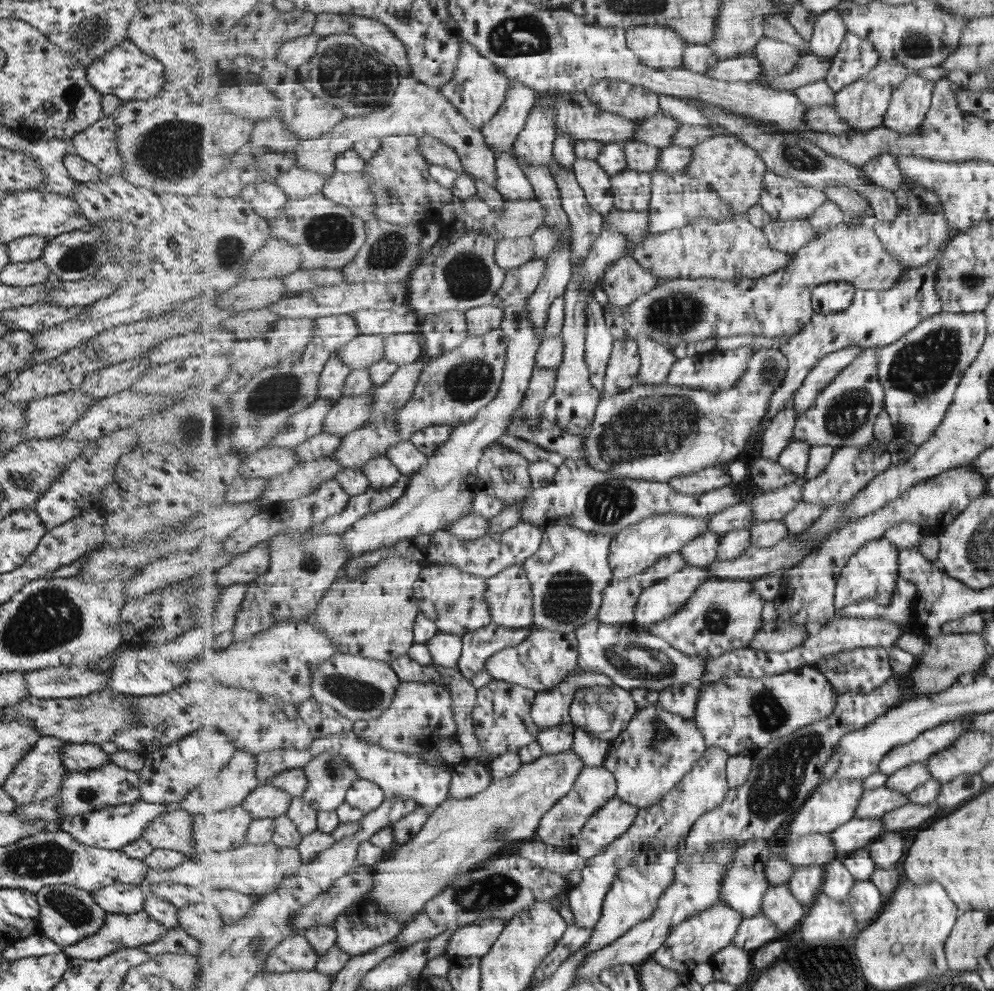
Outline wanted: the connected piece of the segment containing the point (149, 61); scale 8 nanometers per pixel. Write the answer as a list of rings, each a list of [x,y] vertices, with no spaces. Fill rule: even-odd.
[[[126,37],[116,44],[115,48],[106,51],[103,56],[86,67],[85,79],[87,79],[87,84],[91,85],[95,91],[99,91],[101,95],[111,94],[121,102],[134,99],[147,101],[157,97],[163,90],[165,81],[163,72],[164,68],[157,60],[143,54]]]

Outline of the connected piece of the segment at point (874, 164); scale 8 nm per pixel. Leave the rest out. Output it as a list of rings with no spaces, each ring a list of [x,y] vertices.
[[[881,154],[872,158],[869,164],[863,166],[867,182],[875,183],[875,186],[881,186],[889,192],[897,192],[904,177],[898,157],[894,154]]]

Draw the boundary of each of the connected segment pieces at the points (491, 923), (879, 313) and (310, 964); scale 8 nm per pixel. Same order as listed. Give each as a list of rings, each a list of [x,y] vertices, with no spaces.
[[[486,918],[456,930],[450,936],[450,945],[446,954],[451,958],[457,955],[483,958],[498,941],[506,923],[507,920],[502,918]]]
[[[938,254],[925,266],[909,268],[900,278],[900,282],[891,290],[871,289],[866,291],[865,289],[857,289],[853,304],[849,308],[831,314],[815,313],[799,333],[791,335],[788,342],[783,342],[781,338],[777,337],[752,335],[716,339],[723,340],[723,346],[719,350],[733,350],[748,346],[757,351],[760,348],[776,347],[780,348],[788,358],[788,371],[785,380],[772,394],[767,414],[762,418],[763,425],[757,428],[759,434],[764,432],[776,414],[779,414],[779,411],[787,406],[788,400],[794,398],[794,394],[803,386],[806,376],[827,354],[853,345],[867,349],[893,345],[903,336],[907,336],[911,330],[917,328],[923,320],[941,313],[942,306],[936,291],[937,269],[941,259],[941,254]]]
[[[295,935],[284,940],[271,953],[263,973],[292,973],[316,968],[320,954],[306,935]]]

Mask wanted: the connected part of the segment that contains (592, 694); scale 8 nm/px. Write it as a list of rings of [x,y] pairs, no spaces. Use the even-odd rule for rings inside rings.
[[[591,686],[583,688],[575,697],[570,708],[572,722],[577,727],[584,728],[597,738],[612,741],[625,730],[634,714],[639,710],[639,706],[628,689],[621,686]]]

